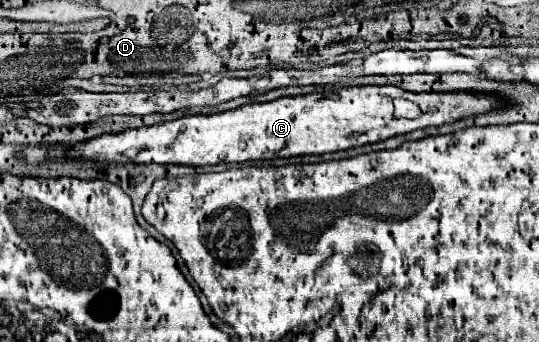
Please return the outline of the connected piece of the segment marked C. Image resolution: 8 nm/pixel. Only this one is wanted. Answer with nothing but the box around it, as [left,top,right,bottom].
[19,86,509,166]

